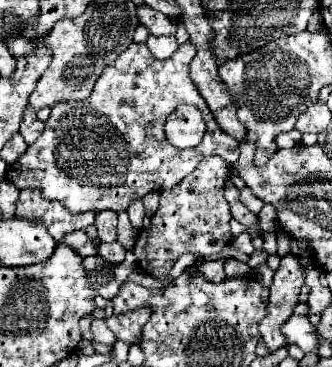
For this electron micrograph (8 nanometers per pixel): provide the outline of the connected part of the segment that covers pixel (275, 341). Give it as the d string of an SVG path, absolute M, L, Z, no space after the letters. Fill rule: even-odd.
M284 255L280 267L274 273L270 285L270 301L266 307L266 317L258 325L260 335L270 351L276 351L286 345L286 339L280 333L280 325L292 315L292 307L298 301L300 287L304 285L306 269L298 255Z

